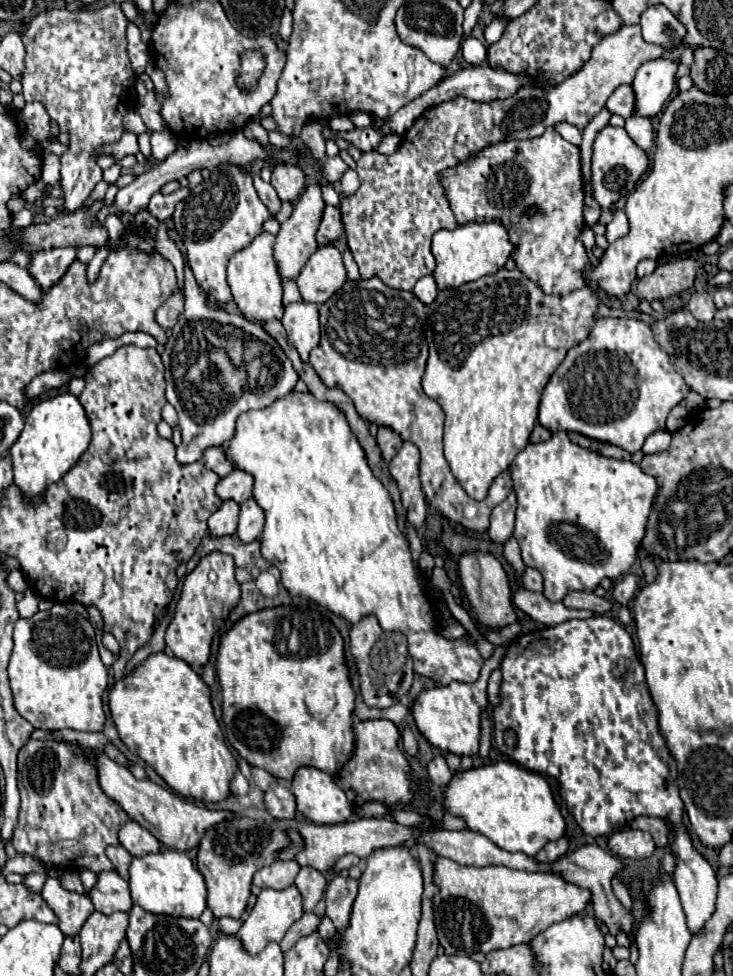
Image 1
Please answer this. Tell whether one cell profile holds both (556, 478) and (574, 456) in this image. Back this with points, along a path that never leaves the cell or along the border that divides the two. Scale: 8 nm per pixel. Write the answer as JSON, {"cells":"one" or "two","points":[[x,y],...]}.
{"cells":"one","points":[[565,468]]}

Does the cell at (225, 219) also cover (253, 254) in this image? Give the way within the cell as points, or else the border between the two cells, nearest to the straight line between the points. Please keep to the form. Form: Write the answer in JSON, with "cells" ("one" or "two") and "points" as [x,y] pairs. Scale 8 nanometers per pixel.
{"cells":"two","points":[[233,300],[227,280],[227,268],[230,259],[234,253],[247,247],[252,242],[252,239],[257,237],[263,230]]}

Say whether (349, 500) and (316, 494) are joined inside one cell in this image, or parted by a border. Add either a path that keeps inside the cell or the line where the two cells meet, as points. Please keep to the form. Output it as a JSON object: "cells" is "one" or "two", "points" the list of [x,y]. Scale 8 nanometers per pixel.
{"cells":"one","points":[[333,505]]}

